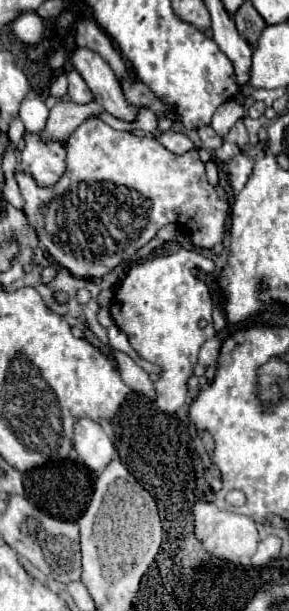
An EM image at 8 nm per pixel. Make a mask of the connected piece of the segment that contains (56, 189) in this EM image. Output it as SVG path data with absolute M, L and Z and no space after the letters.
M88 118L84 124L80 124L76 128L76 132L68 138L66 142L66 154L68 154L68 166L66 166L66 172L64 176L60 178L60 182L52 188L40 188L32 176L24 174L24 172L16 172L16 182L20 186L20 192L22 192L22 198L24 198L24 214L26 218L30 220L30 224L34 226L36 234L38 234L38 240L44 244L44 248L50 252L50 256L64 268L68 268L74 276L80 276L80 278L102 278L106 276L112 268L116 268L122 260L134 256L144 244L148 244L156 232L168 224L168 222L178 222L178 224L184 224L184 228L192 228L192 242L194 246L200 246L200 248L214 248L216 244L220 244L226 236L226 216L228 216L228 202L226 202L226 194L222 190L222 186L214 188L208 184L208 178L206 178L206 172L204 172L204 164L200 162L198 158L198 152L192 148L188 150L186 154L182 156L176 156L172 152L168 152L154 136L136 136L132 132L118 132L114 128L110 128L108 124L104 124L102 120L98 118Z

